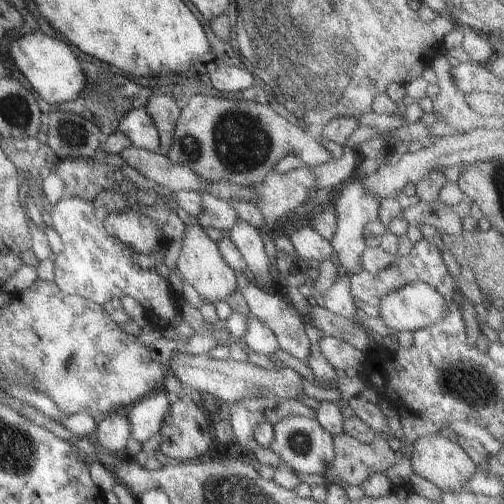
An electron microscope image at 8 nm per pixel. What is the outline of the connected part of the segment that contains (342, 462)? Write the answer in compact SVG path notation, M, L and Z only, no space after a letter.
M344 433L332 436L334 445L334 460L324 473L332 480L329 484L337 484L339 478L347 485L360 486L369 476L385 473L395 462L394 452L387 445L387 442L375 436L369 443L357 441L355 438Z

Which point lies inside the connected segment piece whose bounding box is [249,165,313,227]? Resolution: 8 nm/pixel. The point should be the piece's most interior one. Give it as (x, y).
(275, 195)

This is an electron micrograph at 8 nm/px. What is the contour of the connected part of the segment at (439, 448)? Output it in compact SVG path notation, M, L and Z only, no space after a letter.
M438 435L415 438L410 455L413 473L442 492L457 490L476 472L476 466L457 443Z

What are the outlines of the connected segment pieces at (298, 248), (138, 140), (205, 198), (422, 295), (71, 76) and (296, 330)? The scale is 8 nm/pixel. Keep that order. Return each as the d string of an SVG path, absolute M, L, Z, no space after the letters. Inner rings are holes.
M303 226L299 230L293 230L288 236L293 247L293 252L298 255L301 260L330 260L332 250L329 241L325 241L318 236L310 226Z
M143 106L127 112L118 123L118 130L136 148L147 151L156 151L158 148L156 129Z
M206 191L197 192L201 209L195 217L194 223L199 227L211 227L219 231L227 231L237 219L235 212L229 207L225 199L217 199Z
M408 283L379 297L378 314L394 335L415 333L446 315L444 301L427 284Z
M31 32L15 39L8 45L8 52L31 88L49 105L74 100L82 92L84 73L79 68L79 59L71 52L67 42L59 36Z
M253 282L245 284L241 288L237 285L236 290L244 297L248 315L261 322L273 334L278 348L295 360L299 360L301 364L307 365L310 352L309 340L305 335L299 313L287 302L287 298L275 296L273 291L256 286Z

